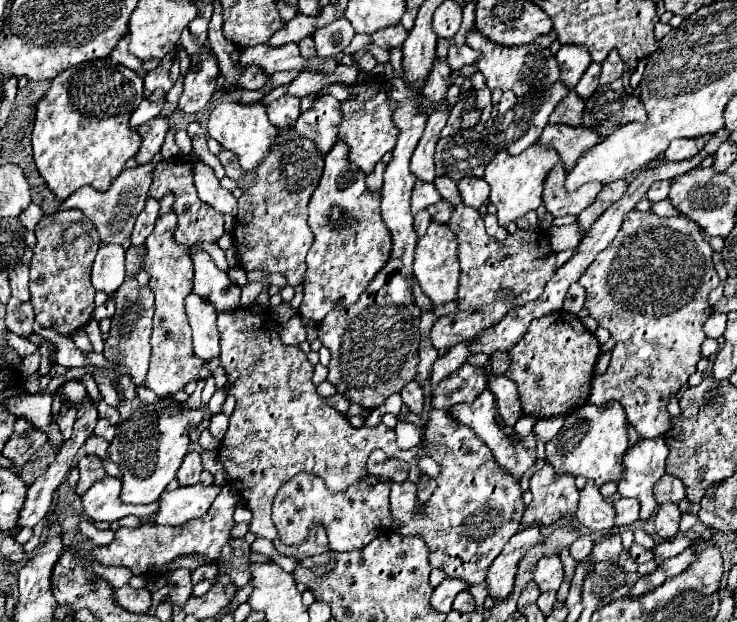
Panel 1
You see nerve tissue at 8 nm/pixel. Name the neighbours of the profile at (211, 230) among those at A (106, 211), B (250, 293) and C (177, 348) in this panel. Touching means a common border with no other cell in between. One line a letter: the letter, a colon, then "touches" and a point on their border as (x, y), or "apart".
A: touches (151, 181)
B: apart
C: touches (173, 232)

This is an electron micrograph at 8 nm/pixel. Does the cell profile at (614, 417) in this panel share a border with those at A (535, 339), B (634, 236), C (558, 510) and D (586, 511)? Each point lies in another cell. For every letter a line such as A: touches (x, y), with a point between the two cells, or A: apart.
A: touches (575, 408)
B: touches (610, 401)
C: touches (558, 473)
D: touches (593, 484)

